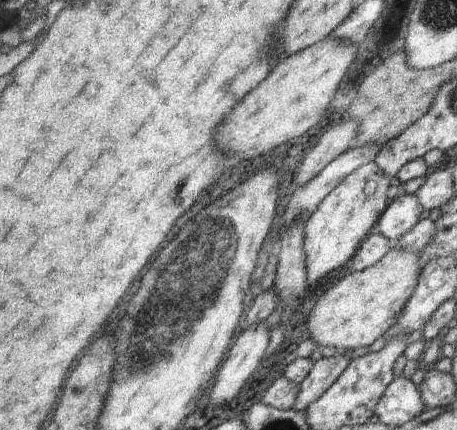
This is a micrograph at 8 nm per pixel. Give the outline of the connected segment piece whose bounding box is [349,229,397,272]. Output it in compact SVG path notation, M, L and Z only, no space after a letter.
M374 229L365 239L362 246L358 248L349 266L352 272L363 272L375 266L391 249L396 247L395 241L389 240L378 230Z

